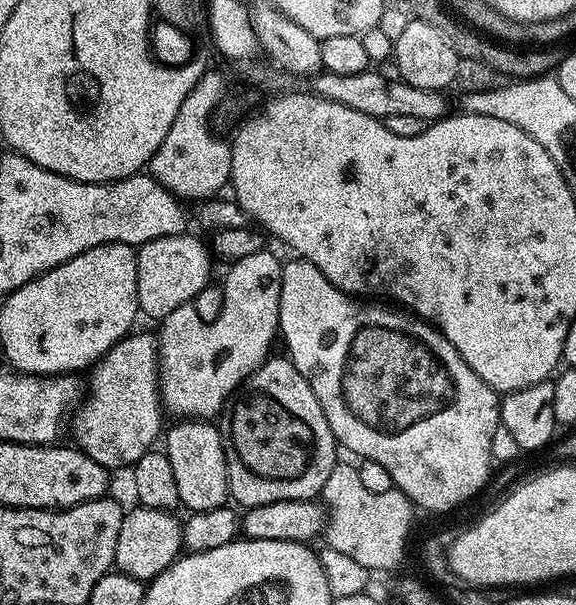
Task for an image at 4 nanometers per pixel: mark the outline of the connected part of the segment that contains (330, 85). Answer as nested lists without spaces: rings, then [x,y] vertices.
[[[374,68],[356,72],[356,76],[336,76],[336,72],[322,70],[313,75],[309,82],[309,89],[313,93],[336,104],[344,104],[344,108],[352,108],[356,112],[366,114],[369,118],[385,120],[392,116],[418,116],[420,120],[429,124],[446,117],[448,113],[446,102],[442,99],[443,91],[412,88],[401,80],[388,80]]]

